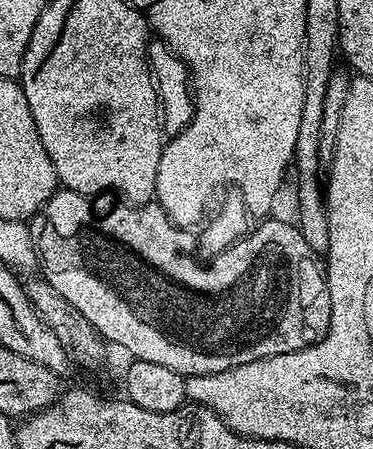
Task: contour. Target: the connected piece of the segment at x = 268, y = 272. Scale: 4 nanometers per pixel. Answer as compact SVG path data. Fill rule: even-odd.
M68 190L58 191L50 198L49 203L32 217L31 229L33 232L34 246L37 248L39 257L39 268L43 273L45 281L51 285L62 298L91 326L100 334L110 345L118 344L125 352L130 352L133 360L142 360L143 362L153 362L156 365L167 366L170 370L186 378L191 376L206 376L207 374L219 374L225 372L228 368L243 366L247 362L255 362L263 358L272 356L286 356L292 352L298 352L304 348L310 348L312 344L317 344L329 332L331 326L331 314L333 313L333 299L329 289L329 278L326 269L318 254L313 252L311 246L307 244L298 225L291 222L288 224L285 220L273 220L274 218L265 218L260 221L257 229L235 241L229 248L222 250L217 256L212 257L207 264L200 264L197 260L192 260L189 256L181 253L182 229L176 224L170 222L167 214L161 205L156 202L147 204L122 203L122 208L113 208L106 216L96 216L93 213L90 197L81 196L78 192Z

